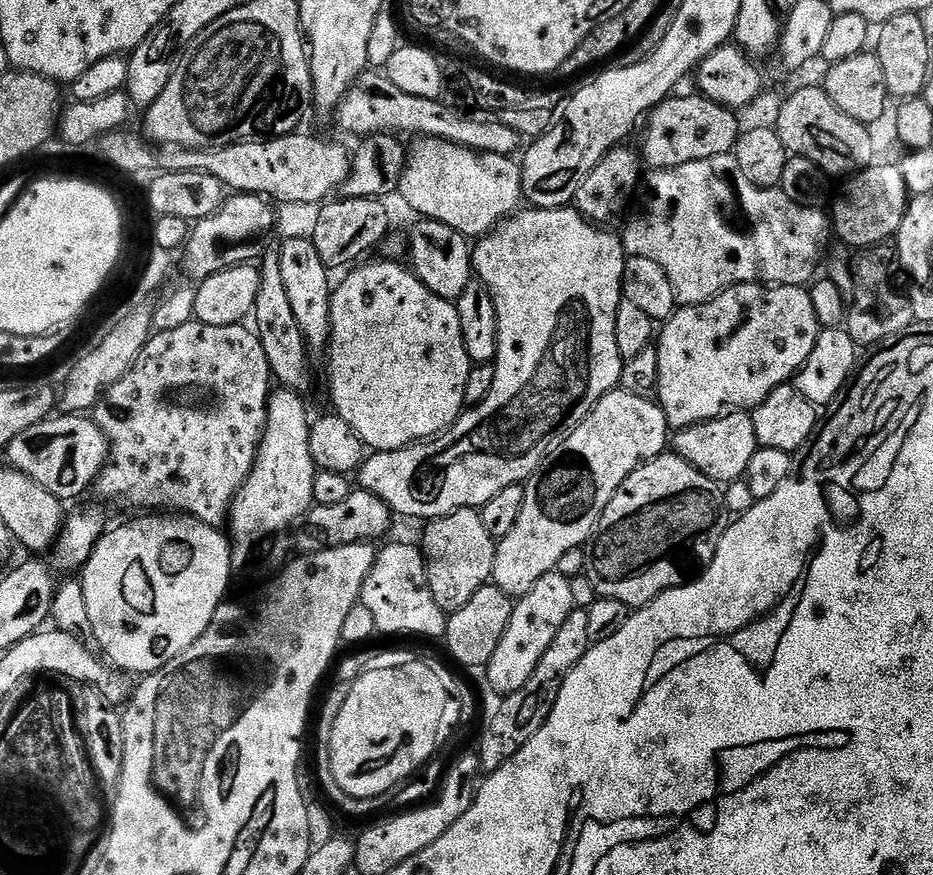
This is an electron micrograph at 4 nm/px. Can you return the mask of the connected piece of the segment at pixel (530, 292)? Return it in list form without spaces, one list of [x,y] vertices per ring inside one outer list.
[[[535,206],[517,210],[511,216],[505,216],[500,223],[495,224],[486,235],[479,237],[472,248],[472,267],[479,283],[485,284],[490,290],[490,298],[494,300],[496,321],[498,322],[498,350],[494,361],[494,386],[490,386],[490,394],[481,404],[473,404],[461,412],[460,417],[439,436],[418,444],[411,444],[409,448],[399,448],[393,452],[372,452],[358,469],[360,476],[359,487],[366,492],[374,493],[386,506],[392,509],[397,517],[413,516],[419,522],[436,520],[459,508],[475,508],[479,510],[483,504],[490,502],[498,490],[506,486],[524,484],[534,474],[540,464],[540,458],[546,446],[559,441],[562,434],[576,427],[585,416],[591,412],[597,402],[607,392],[613,391],[620,383],[622,366],[625,359],[618,350],[618,338],[614,335],[614,318],[618,318],[618,306],[624,294],[624,262],[626,253],[624,241],[604,226],[597,226],[587,220],[575,207],[538,208]]]

